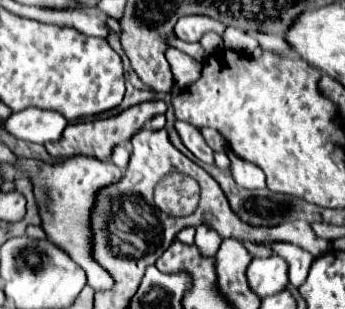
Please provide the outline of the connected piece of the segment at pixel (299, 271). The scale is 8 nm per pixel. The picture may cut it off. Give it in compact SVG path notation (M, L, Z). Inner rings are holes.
M259 243L267 249L271 249L275 255L283 257L289 263L289 279L293 287L299 287L305 283L311 263L315 261L315 255L311 255L309 251L293 245L293 243Z

